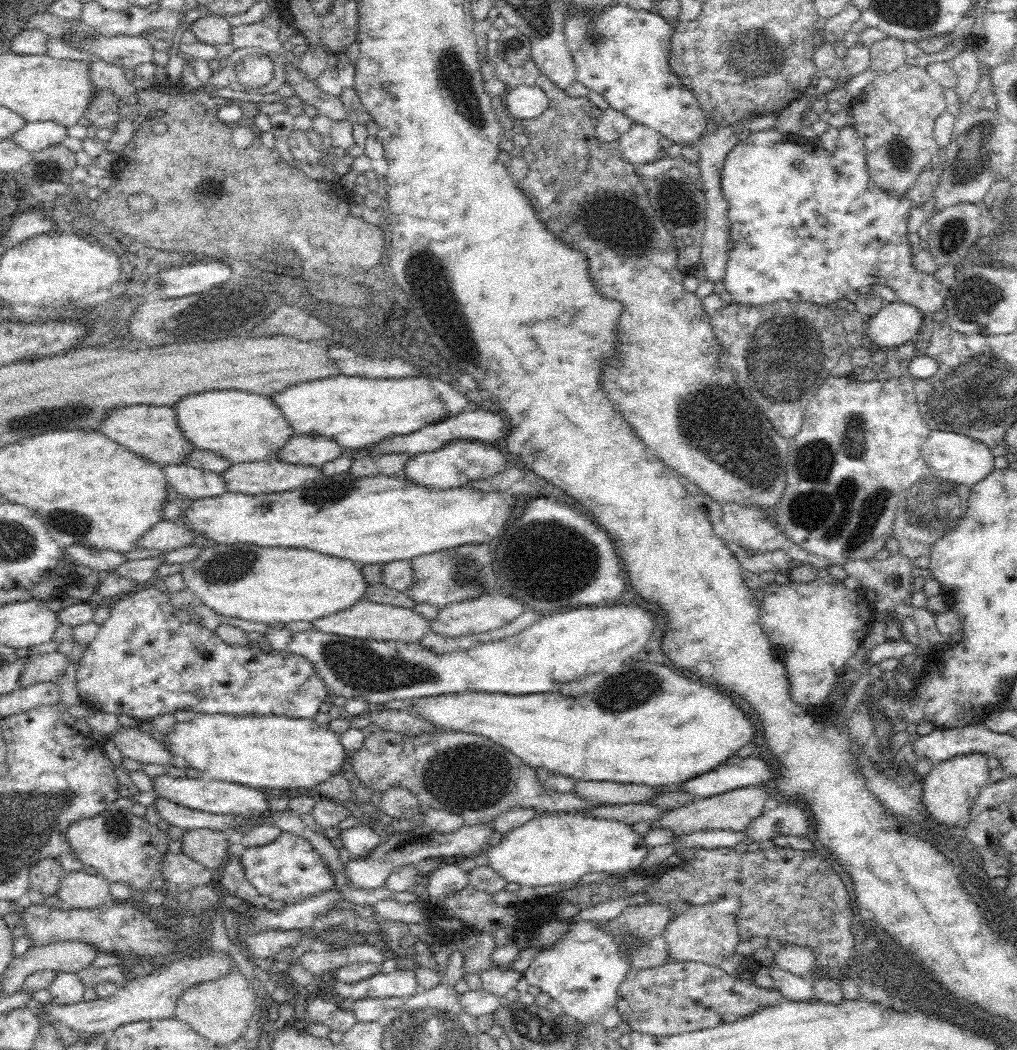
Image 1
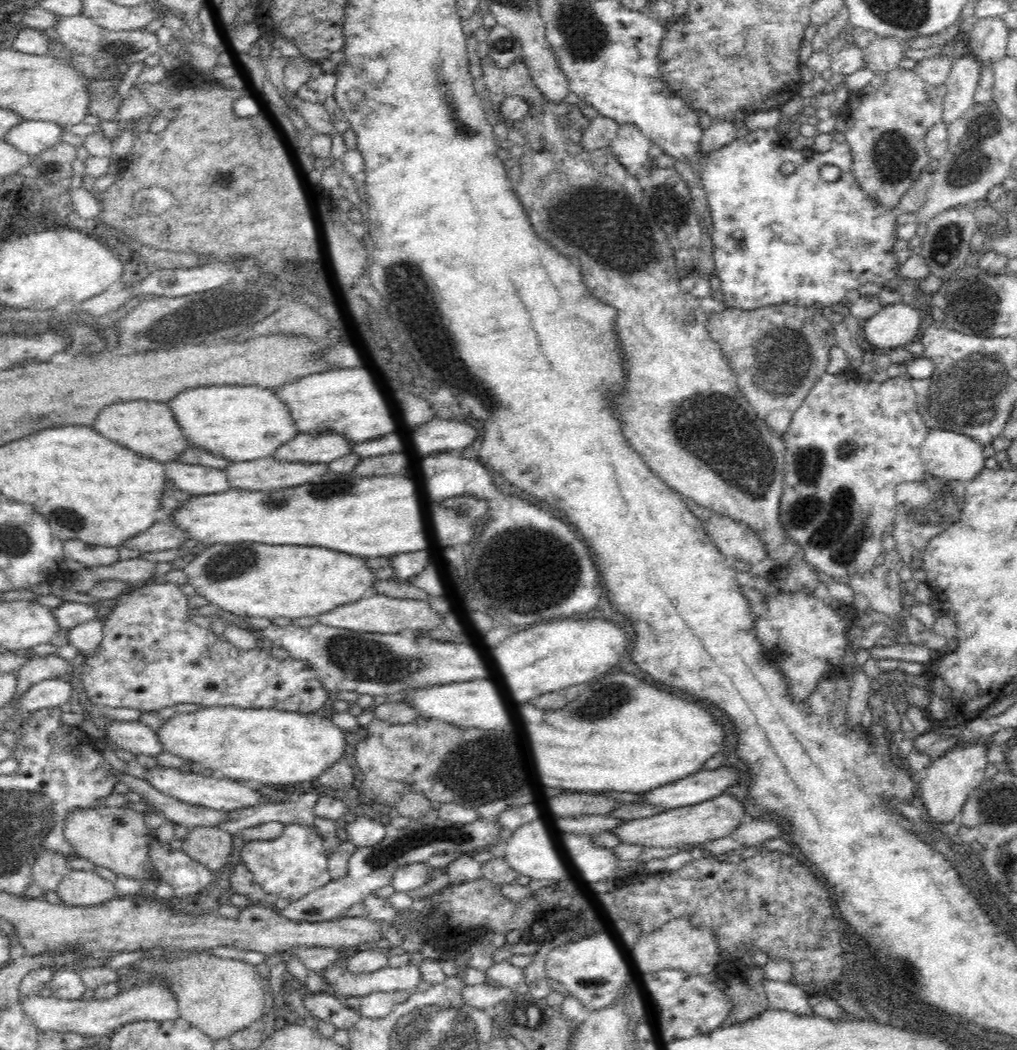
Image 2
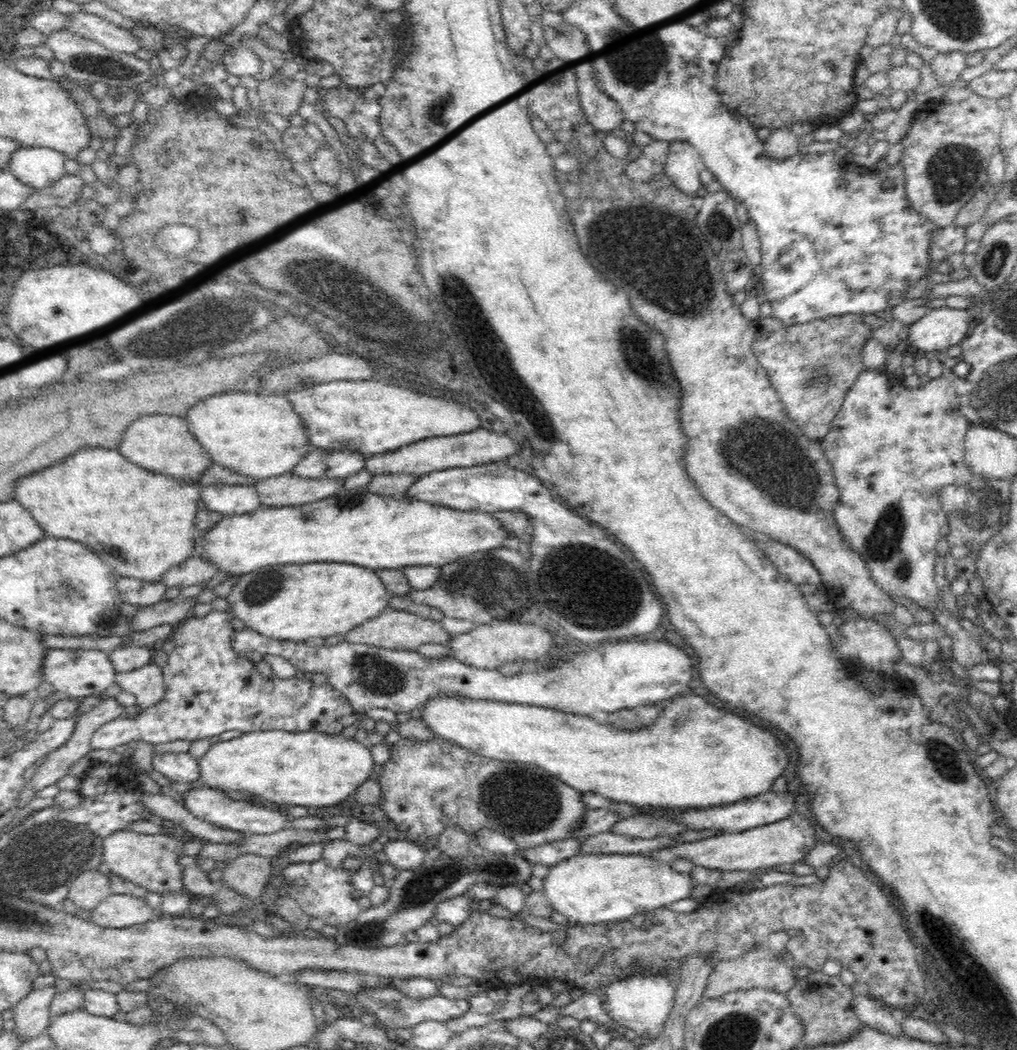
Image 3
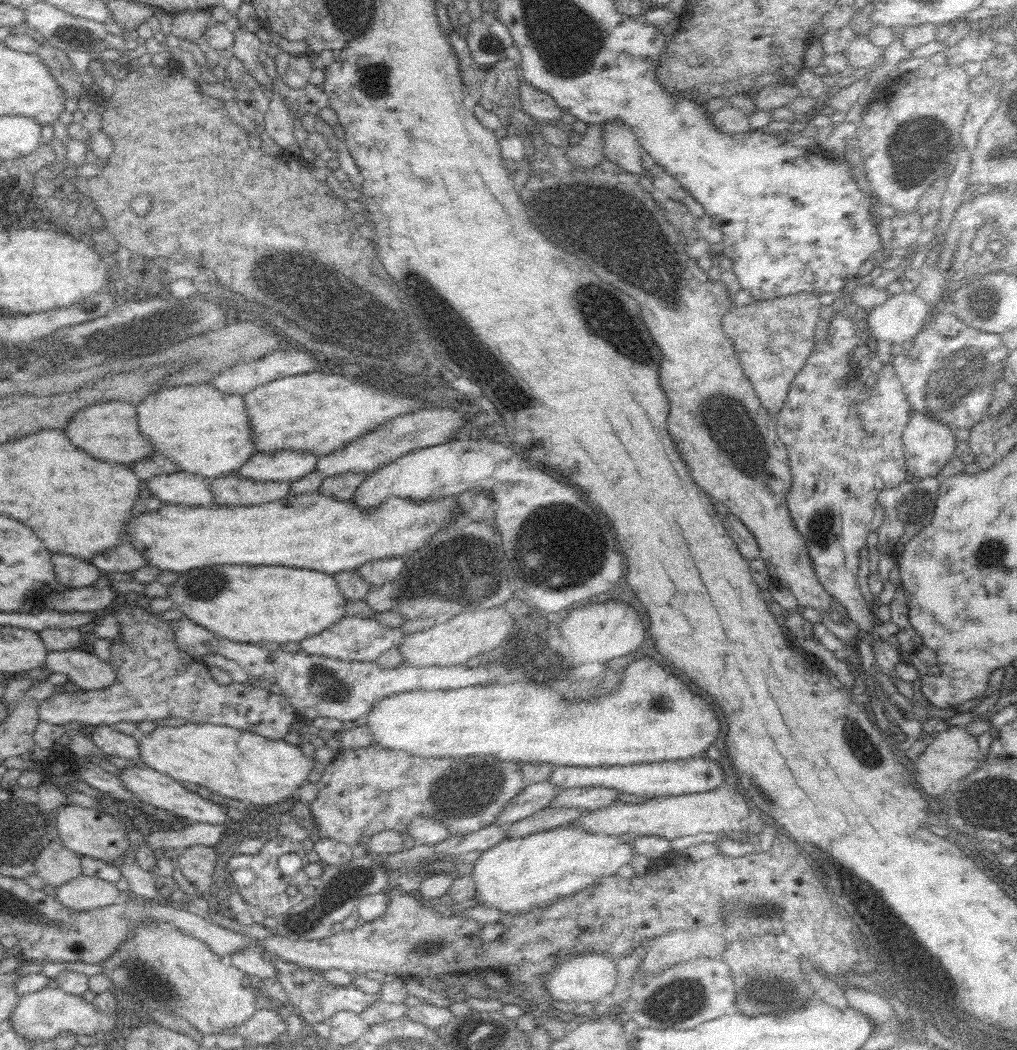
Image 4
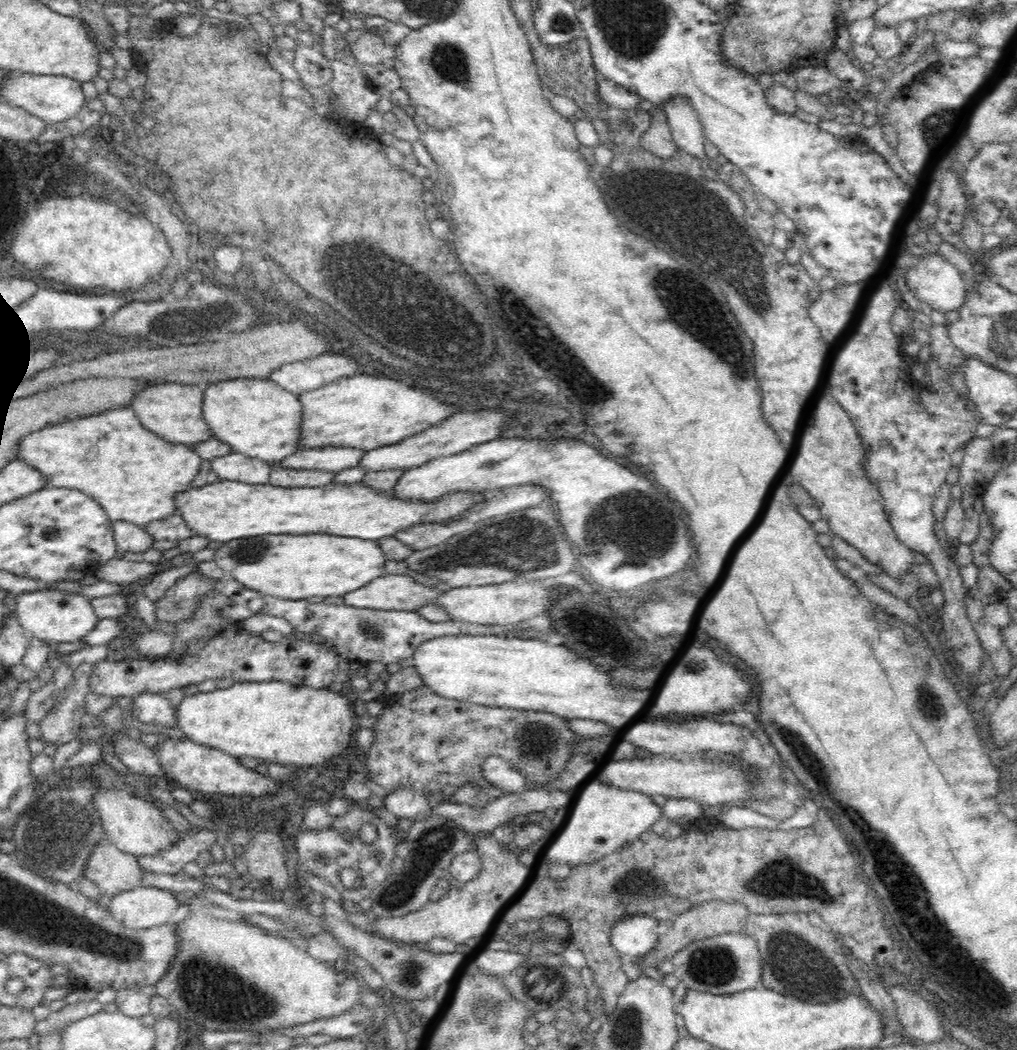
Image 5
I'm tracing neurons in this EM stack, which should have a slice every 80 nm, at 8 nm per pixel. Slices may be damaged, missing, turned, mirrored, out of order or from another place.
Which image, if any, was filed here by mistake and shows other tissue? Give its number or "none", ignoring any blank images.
none

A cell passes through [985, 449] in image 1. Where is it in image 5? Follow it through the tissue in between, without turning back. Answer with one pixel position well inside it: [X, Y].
[995, 395]

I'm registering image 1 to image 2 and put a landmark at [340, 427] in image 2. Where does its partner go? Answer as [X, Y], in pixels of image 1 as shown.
[322, 435]

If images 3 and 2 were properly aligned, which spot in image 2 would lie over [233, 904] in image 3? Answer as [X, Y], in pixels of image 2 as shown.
[189, 881]

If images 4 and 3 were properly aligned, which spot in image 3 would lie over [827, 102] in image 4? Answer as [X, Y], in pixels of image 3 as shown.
[867, 125]

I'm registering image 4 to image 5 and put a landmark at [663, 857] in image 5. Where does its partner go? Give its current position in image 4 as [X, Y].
[620, 901]

